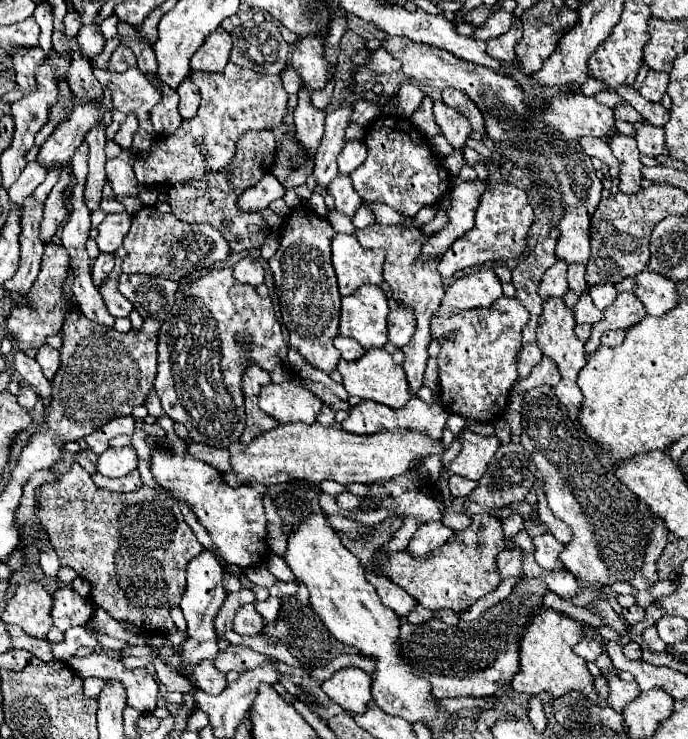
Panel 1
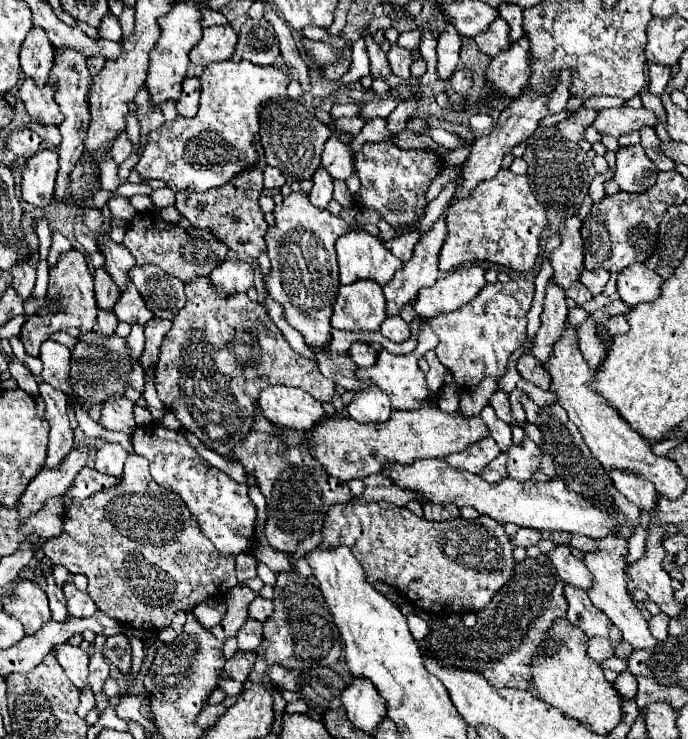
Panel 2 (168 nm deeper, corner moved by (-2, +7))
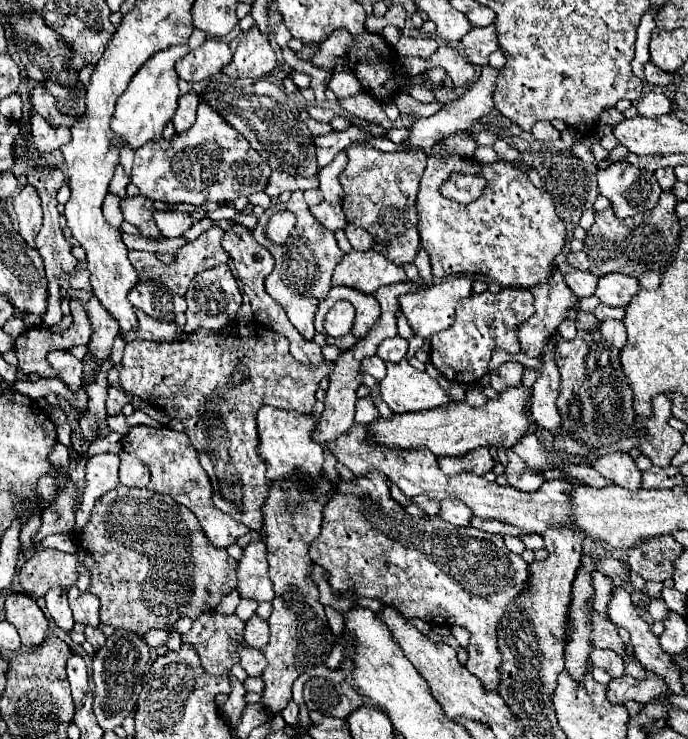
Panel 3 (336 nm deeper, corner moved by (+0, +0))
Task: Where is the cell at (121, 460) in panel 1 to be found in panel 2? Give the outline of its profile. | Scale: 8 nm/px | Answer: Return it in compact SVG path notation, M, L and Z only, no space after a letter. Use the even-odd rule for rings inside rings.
M108 443L108 445L104 445L104 447L100 447L100 449L96 451L94 467L96 467L100 473L106 473L106 475L112 475L112 477L120 479L126 457L128 457L128 453L122 449L122 445L118 445L118 443Z

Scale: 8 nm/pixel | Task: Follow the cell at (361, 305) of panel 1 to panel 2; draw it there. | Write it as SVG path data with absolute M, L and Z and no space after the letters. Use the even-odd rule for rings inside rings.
M376 281L340 285L330 325L346 331L380 331L386 319L382 287Z

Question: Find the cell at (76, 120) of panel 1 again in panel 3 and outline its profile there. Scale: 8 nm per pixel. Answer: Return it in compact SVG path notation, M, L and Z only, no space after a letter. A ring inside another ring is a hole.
M26 184L20 194L14 198L14 212L18 216L20 234L22 238L34 246L34 238L42 226L42 204L36 188L32 184Z

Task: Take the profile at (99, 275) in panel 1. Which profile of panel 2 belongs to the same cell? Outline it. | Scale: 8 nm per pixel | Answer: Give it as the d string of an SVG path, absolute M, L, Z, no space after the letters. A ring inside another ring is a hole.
M104 267L94 271L94 297L96 297L98 307L104 311L112 311L120 297L120 291L116 289L114 281L108 277Z

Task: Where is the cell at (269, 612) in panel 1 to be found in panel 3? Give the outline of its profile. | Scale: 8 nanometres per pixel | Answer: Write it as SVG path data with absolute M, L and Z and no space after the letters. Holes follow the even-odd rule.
M254 614L254 616L246 622L246 646L264 648L264 646L268 644L268 638L270 638L268 622L262 620L258 614Z

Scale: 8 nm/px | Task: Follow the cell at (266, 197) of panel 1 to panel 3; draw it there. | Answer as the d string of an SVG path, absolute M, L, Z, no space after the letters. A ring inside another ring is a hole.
M272 172L268 184L264 186L264 192L270 198L278 198L282 192L290 190L308 190L308 188L320 188L320 180L318 176L312 178L302 178L302 176L288 176L284 172Z

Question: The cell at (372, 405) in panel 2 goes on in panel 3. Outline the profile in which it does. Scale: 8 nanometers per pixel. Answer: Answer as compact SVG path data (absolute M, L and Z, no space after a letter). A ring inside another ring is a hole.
M366 396L366 398L360 398L356 402L356 424L372 424L380 418L380 412L376 410L374 402L372 402L372 396Z

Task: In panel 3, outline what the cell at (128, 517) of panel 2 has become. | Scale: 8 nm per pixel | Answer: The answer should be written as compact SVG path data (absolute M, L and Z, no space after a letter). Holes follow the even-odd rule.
M118 486L94 504L90 520L76 534L74 554L48 548L30 556L20 570L20 586L34 596L44 596L52 586L68 590L78 580L80 564L88 568L90 590L102 602L100 622L134 634L146 634L152 628L170 630L180 616L190 616L194 620L204 612L212 612L218 606L218 600L236 588L238 580L238 560L228 556L226 550L214 548L206 536L202 536L202 528L198 528L198 520L194 520L194 514L188 508L174 504L166 494L154 494L148 488L136 486Z

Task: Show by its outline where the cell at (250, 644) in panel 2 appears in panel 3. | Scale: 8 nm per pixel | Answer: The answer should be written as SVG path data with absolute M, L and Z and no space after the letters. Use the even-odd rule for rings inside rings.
M246 646L240 652L240 664L248 672L248 676L258 676L258 672L266 668L266 656L262 654L262 650Z

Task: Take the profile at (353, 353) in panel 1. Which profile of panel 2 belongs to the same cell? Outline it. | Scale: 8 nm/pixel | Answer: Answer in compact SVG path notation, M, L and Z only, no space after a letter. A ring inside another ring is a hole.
M352 343L350 355L358 363L358 367L372 367L376 363L376 357L378 357L376 349L366 345L366 343Z

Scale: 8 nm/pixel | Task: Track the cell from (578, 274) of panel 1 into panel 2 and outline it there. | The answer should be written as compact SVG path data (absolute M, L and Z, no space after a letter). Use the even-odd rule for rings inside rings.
M578 281L576 283L576 287L572 287L572 289L568 289L566 291L566 297L570 297L578 307L582 307L586 301L590 301L592 299L592 293Z

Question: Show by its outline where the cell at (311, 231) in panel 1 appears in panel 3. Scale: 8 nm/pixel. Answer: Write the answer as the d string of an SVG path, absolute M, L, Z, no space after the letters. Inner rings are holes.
M296 190L290 200L286 204L276 204L272 208L268 208L260 218L258 218L258 228L252 230L254 240L258 240L258 244L262 244L264 248L268 248L268 252L274 256L276 264L274 270L268 274L266 278L266 292L284 308L288 320L292 322L292 326L306 338L312 340L316 330L314 330L314 316L316 310L320 306L320 302L328 296L332 284L330 284L330 276L336 268L336 264L342 260L344 252L340 250L334 232L322 228L322 224L318 224L314 220L314 216L308 210L308 204L304 202L304 192ZM278 210L290 210L298 220L294 226L294 232L288 236L286 244L274 244L272 240L268 240L266 236L266 224L270 220L270 216L274 216Z

